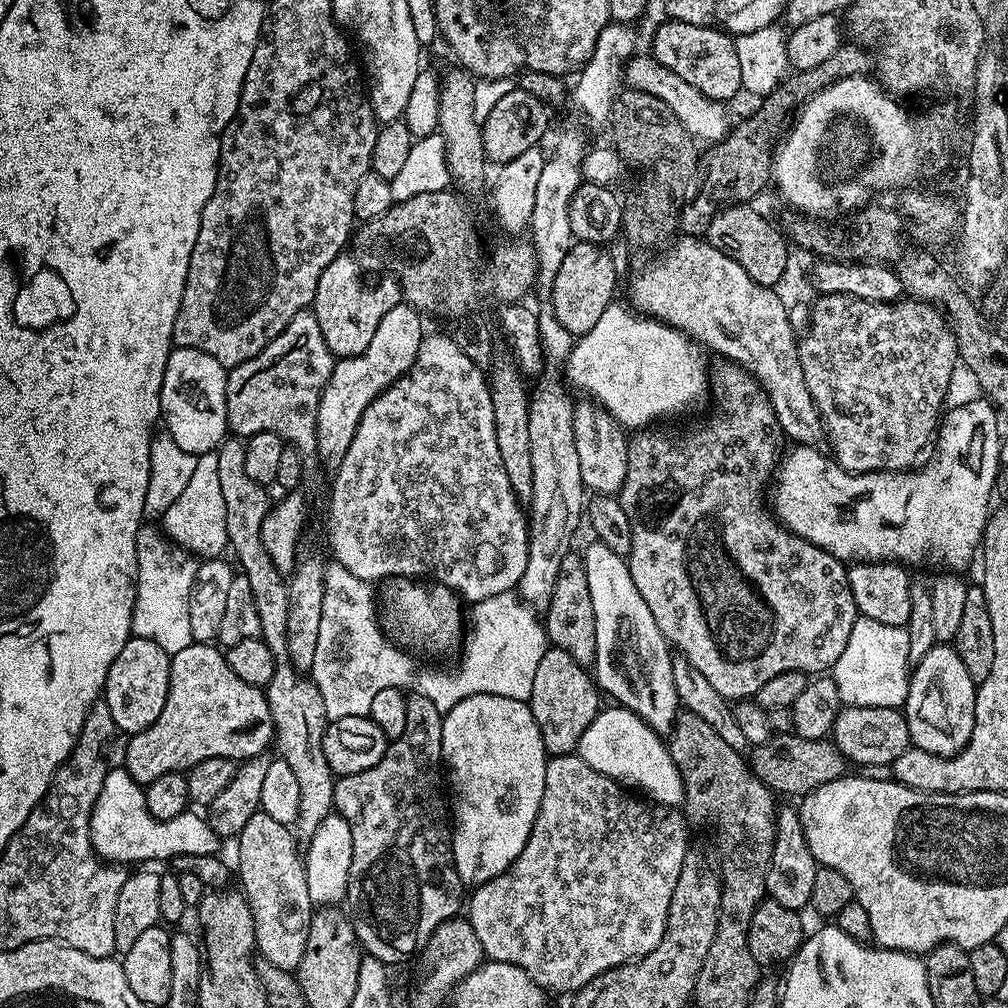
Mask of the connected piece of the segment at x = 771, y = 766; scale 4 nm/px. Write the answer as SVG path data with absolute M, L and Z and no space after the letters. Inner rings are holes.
M773 734L766 743L755 745L750 752L750 769L773 794L803 798L826 782L845 775L846 759L831 739L811 740L795 734Z

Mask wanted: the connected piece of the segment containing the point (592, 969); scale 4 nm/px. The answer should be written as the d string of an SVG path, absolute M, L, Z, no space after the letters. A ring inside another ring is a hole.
M579 754L552 756L549 759L542 802L538 806L532 833L522 854L518 854L518 858L505 872L490 878L490 882L479 885L473 891L476 893L473 894L472 901L469 904L467 901L466 904L466 918L474 926L474 934L478 934L478 942L482 942L482 950L488 960L497 960L524 968L526 974L530 974L532 981L545 990L553 988L556 992L575 994L582 986L586 986L606 970L616 968L619 964L635 962L641 956L650 954L650 950L654 950L658 942L662 942L662 934L666 930L666 918L670 910L670 898L674 898L674 886L678 886L678 874L690 850L688 844L690 825L683 811L666 808L662 804L651 804L645 802L639 795L636 797L631 794L636 795L617 780L611 780L609 776L603 776L598 770L586 766L586 762Z

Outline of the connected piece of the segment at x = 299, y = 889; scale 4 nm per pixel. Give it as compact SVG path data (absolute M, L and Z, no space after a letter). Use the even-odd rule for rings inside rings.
M258 811L246 826L242 826L238 837L240 843L240 884L239 887L248 899L248 905L254 918L254 934L256 935L256 950L261 957L291 972L302 962L302 954L306 954L306 938L310 930L310 922L314 905L307 890L307 874L302 852L296 849L298 843L293 829L282 822L274 822L270 814Z

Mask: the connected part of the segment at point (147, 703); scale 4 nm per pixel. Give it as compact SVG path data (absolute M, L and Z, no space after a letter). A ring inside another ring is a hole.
M129 636L126 646L122 646L118 658L114 658L114 662L110 665L110 674L106 674L102 693L102 699L106 702L106 706L110 706L110 714L121 733L135 734L146 730L156 721L158 714L162 714L162 706L166 706L166 694L170 690L171 665L170 653L162 650L162 646L158 646L158 642L141 636Z

